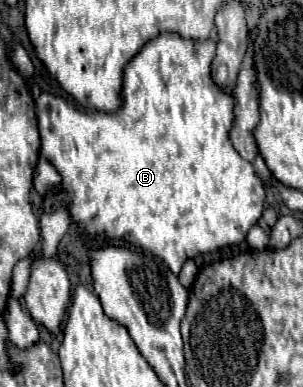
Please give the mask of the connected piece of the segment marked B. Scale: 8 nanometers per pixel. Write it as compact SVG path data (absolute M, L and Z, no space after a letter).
M162 33L156 39L148 41L142 51L126 65L124 71L124 107L118 109L116 113L82 113L78 109L74 109L66 99L62 97L54 97L50 93L42 93L40 99L36 101L36 115L38 115L38 127L42 133L42 153L46 155L46 159L58 169L58 173L62 175L62 187L64 193L70 199L70 213L72 219L78 223L78 229L88 231L88 233L104 233L110 239L128 239L130 243L154 253L156 257L160 257L174 275L180 273L186 257L192 259L200 253L208 253L208 251L216 251L228 245L238 245L240 241L246 239L248 231L252 225L258 223L262 211L264 211L264 201L266 201L266 189L264 189L264 181L256 175L256 169L252 163L244 161L238 151L234 149L232 141L230 141L230 131L234 127L234 107L236 107L236 99L232 93L224 91L222 85L216 85L212 81L210 75L210 65L212 65L212 55L216 55L216 39L208 39L204 43L182 43L178 35L170 35L170 33Z

